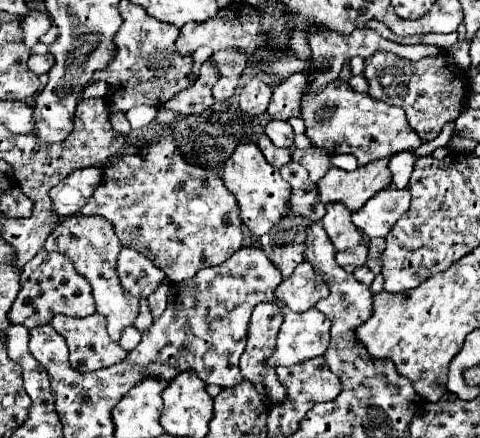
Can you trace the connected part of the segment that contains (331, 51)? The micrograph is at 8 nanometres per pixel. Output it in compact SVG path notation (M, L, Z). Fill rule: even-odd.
M306 20L306 26L308 26L308 28L306 28L306 40L308 40L308 44L310 44L314 64L326 64L326 62L330 62L330 68L326 68L326 72L318 72L318 76L316 76L316 80L314 80L314 88L322 88L322 84L328 84L330 80L334 80L334 76L340 74L342 64L344 64L346 58L354 58L354 56L364 56L364 58L368 58L368 56L372 56L372 54L378 52L378 50L390 50L390 52L394 52L394 54L398 54L398 56L402 56L402 58L408 58L410 62L418 62L418 60L422 60L422 58L426 58L426 56L438 56L438 54L442 52L442 48L438 48L438 46L424 46L424 44L402 46L402 44L390 42L390 40L380 38L380 36L378 36L374 30L370 30L370 28L358 28L358 30L354 30L350 36L342 36L342 34L338 34L338 32L334 32L334 30L328 30L328 28L324 28L322 24L316 24L316 22L312 22L312 20Z

